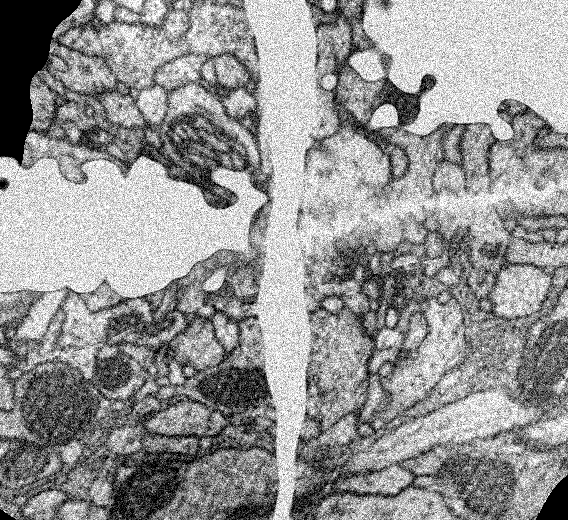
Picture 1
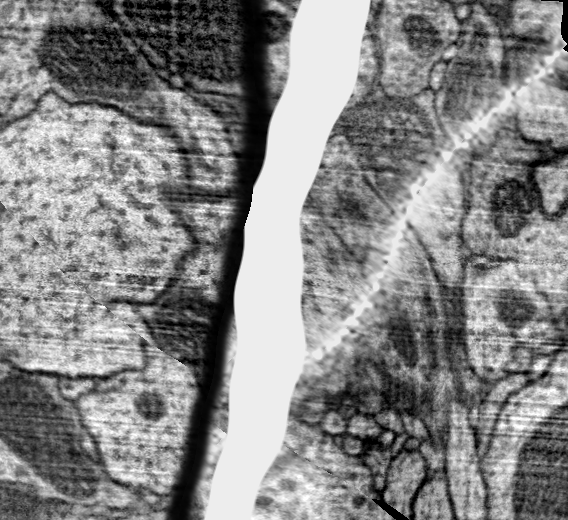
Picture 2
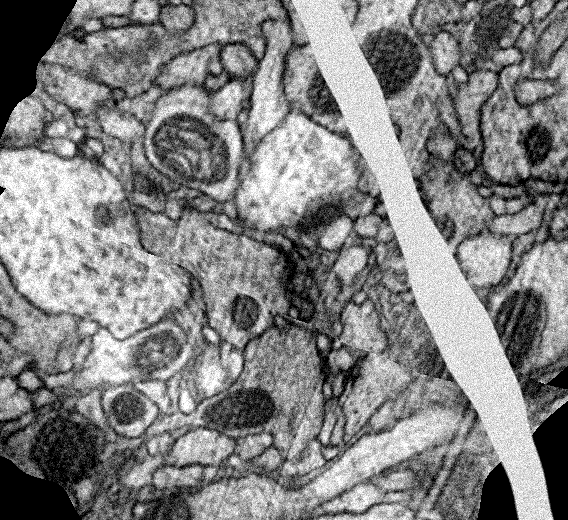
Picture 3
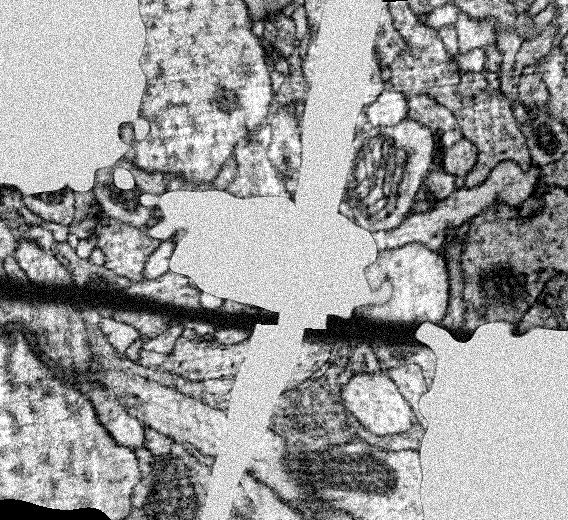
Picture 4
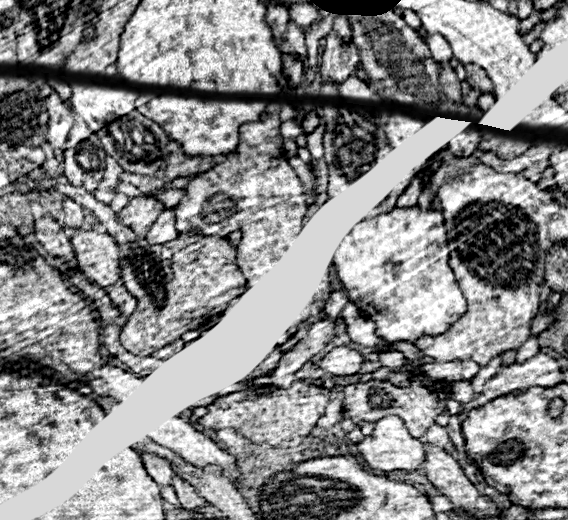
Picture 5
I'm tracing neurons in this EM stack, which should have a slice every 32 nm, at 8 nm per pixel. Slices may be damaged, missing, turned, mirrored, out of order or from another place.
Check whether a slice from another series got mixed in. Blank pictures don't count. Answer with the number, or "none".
2

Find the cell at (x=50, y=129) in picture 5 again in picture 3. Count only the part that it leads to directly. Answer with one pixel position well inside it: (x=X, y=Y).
(x=89, y=405)

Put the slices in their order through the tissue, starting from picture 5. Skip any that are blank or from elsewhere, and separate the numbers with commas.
5, 3, 1, 4

